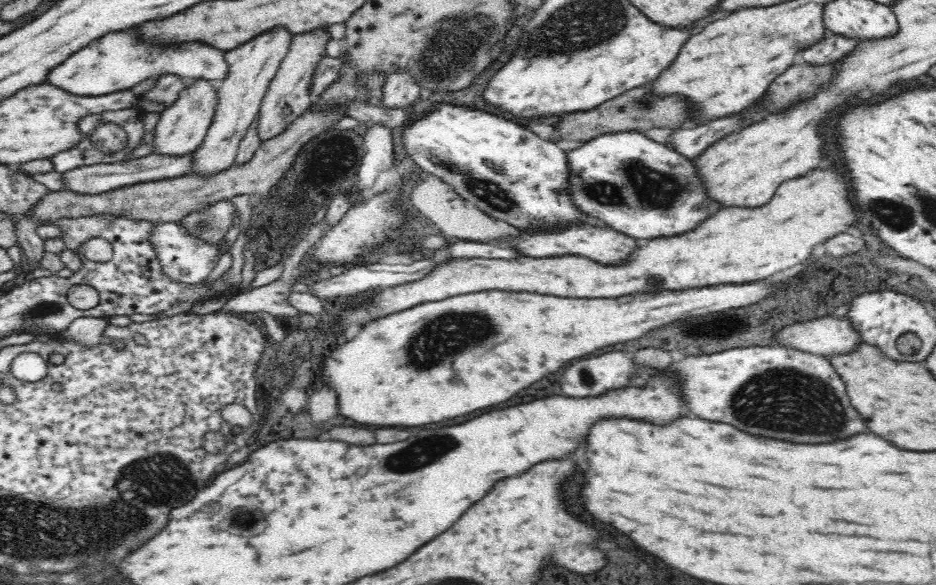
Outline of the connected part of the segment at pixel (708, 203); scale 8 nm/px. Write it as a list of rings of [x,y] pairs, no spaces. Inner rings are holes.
[[[642,133],[604,134],[568,152],[568,159],[573,171],[570,197],[580,210],[639,241],[684,236],[726,208],[708,195],[694,159]]]

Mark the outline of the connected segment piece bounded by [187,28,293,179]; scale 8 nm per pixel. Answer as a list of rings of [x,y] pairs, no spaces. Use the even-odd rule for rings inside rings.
[[[276,28],[272,32],[260,34],[260,37],[235,50],[226,52],[228,76],[218,83],[218,102],[214,106],[212,122],[206,136],[191,156],[191,167],[187,172],[189,176],[206,179],[220,175],[220,172],[226,172],[230,170],[230,166],[234,166],[239,144],[252,122],[256,120],[266,89],[277,74],[282,60],[288,55],[292,38],[292,34],[283,28]]]

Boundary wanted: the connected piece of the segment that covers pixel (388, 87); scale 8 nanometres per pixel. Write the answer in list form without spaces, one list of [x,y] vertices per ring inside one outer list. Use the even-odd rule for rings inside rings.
[[[408,73],[388,76],[381,86],[382,109],[402,109],[412,106],[419,97],[420,88]]]

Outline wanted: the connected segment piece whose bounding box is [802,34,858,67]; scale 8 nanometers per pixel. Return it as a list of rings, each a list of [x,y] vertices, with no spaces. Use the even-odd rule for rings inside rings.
[[[831,34],[822,43],[806,50],[802,54],[802,62],[808,63],[812,67],[828,67],[829,65],[836,64],[838,59],[854,50],[857,44],[856,41]]]

